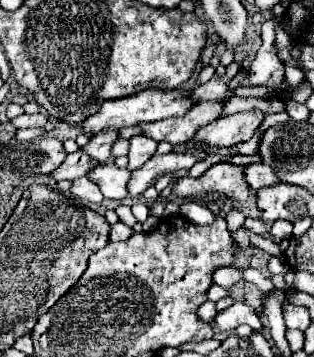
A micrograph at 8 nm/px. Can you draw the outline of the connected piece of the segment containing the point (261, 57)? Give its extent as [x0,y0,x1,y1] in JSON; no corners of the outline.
[248,18,284,90]

